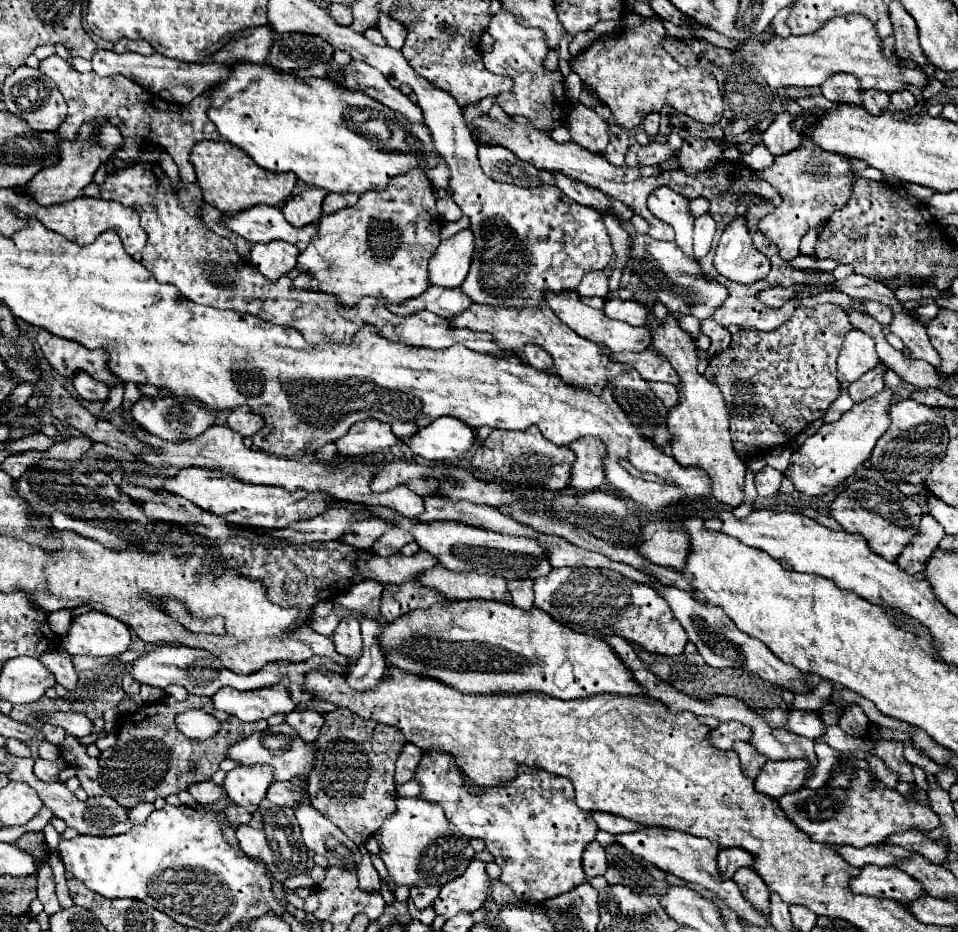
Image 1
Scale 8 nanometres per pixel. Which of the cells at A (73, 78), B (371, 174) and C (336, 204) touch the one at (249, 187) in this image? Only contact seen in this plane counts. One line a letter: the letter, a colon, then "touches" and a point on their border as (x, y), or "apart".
A: touches (190, 154)
B: touches (258, 163)
C: apart

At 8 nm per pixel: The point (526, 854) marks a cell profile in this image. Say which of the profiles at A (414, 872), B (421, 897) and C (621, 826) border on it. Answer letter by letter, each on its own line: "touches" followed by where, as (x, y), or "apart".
A: touches (445, 816)
B: apart
C: touches (596, 823)

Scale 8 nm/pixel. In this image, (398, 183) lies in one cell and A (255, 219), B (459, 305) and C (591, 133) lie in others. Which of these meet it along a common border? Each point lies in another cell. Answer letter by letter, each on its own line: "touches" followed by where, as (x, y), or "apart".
A: touches (311, 239)
B: touches (410, 298)
C: apart

